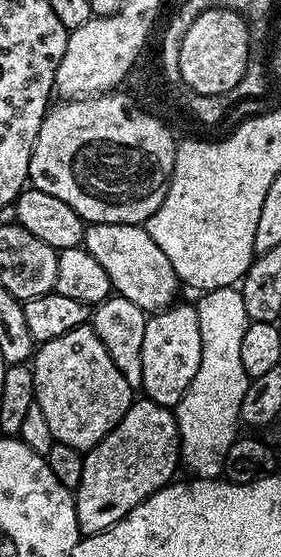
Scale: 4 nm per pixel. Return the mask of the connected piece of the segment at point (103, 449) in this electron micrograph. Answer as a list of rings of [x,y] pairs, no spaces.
[[[147,398],[133,399],[132,404],[126,410],[124,417],[118,422],[118,426],[114,426],[114,430],[110,430],[110,434],[106,434],[106,438],[102,438],[102,442],[98,442],[93,448],[87,449],[83,453],[84,465],[80,468],[80,485],[75,485],[74,495],[76,498],[76,517],[78,518],[78,526],[84,536],[92,536],[96,532],[104,532],[110,526],[114,526],[126,514],[130,514],[130,510],[134,510],[134,506],[141,504],[146,498],[150,498],[150,494],[154,494],[159,488],[173,483],[176,472],[176,464],[181,463],[180,459],[180,431],[176,425],[176,413],[173,409],[162,406],[158,402]]]

